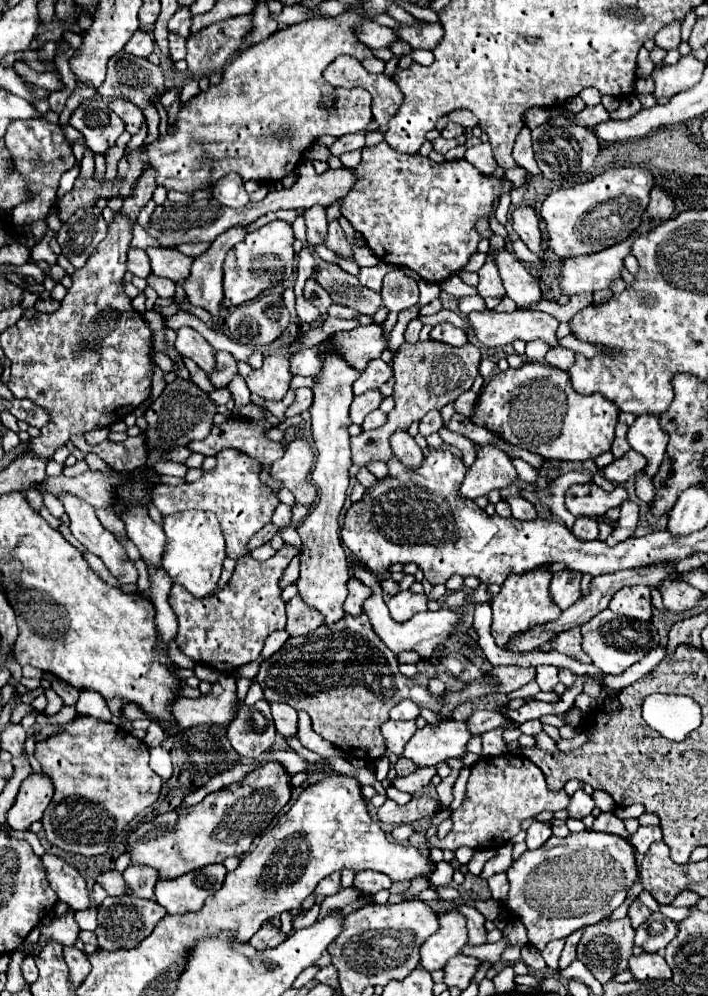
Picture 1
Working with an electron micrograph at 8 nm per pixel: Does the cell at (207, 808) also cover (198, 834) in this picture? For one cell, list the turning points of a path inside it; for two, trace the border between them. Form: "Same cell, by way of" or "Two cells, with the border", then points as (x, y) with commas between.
Same cell, by way of (208, 823)

